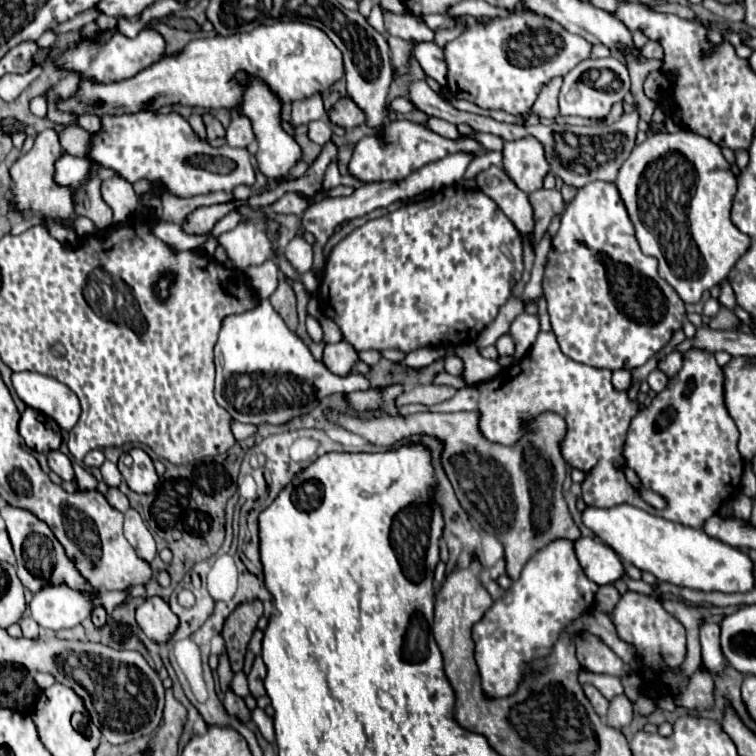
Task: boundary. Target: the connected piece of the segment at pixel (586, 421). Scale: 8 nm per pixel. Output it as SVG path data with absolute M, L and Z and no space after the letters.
M540 332L534 346L530 348L530 354L524 356L520 362L504 368L496 378L488 380L488 382L480 382L474 386L466 386L462 390L458 390L450 400L436 404L436 406L422 406L422 404L410 404L410 406L402 406L402 408L394 408L394 400L396 396L402 392L400 386L390 386L386 390L366 390L359 391L359 394L348 394L346 396L347 408L350 410L376 410L376 406L384 406L384 410L388 414L416 414L416 412L460 412L460 410L476 410L480 412L480 430L482 434L490 440L490 442L498 442L498 444L506 444L512 446L518 436L522 436L522 420L526 418L534 418L540 412L556 412L566 420L566 436L562 438L562 458L566 460L566 464L588 472L592 466L602 464L602 462L612 462L612 464L622 464L622 446L626 440L626 430L630 426L630 420L636 416L638 412L638 404L632 402L626 392L618 392L614 390L612 382L612 372L610 370L602 370L602 368L592 368L580 362L570 360L566 354L562 354L556 336L552 332Z

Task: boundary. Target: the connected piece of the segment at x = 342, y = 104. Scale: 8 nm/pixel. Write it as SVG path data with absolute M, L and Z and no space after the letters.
M344 96L344 98L340 98L328 112L328 120L332 122L332 124L336 124L336 126L342 126L342 128L354 128L354 126L360 126L360 124L364 124L364 120L366 120L366 116L364 116L364 112L348 98L348 96Z

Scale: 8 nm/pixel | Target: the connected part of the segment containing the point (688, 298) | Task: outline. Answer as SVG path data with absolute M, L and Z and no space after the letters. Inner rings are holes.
M680 130L676 134L648 134L646 142L638 144L630 158L622 164L616 178L618 192L628 210L628 216L636 228L636 240L646 256L658 258L660 276L676 290L684 303L700 300L704 290L710 290L720 280L728 276L736 260L750 248L750 238L742 234L730 220L732 198L736 194L736 176L730 164L722 156L720 148L690 130ZM660 200L668 200L660 218Z

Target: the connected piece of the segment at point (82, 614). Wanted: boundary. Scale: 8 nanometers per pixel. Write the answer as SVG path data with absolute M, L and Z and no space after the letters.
M46 586L38 594L34 594L30 602L32 618L48 630L62 630L62 628L74 628L76 624L90 618L92 606L104 606L108 612L122 602L122 592L110 592L110 594L96 594L94 600L90 600L86 594L76 592L68 586Z

